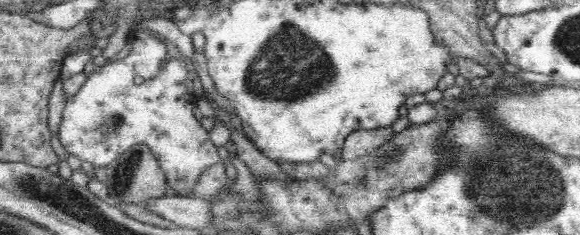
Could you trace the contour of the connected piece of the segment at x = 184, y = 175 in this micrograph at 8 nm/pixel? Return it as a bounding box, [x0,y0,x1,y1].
[58,29,220,197]

